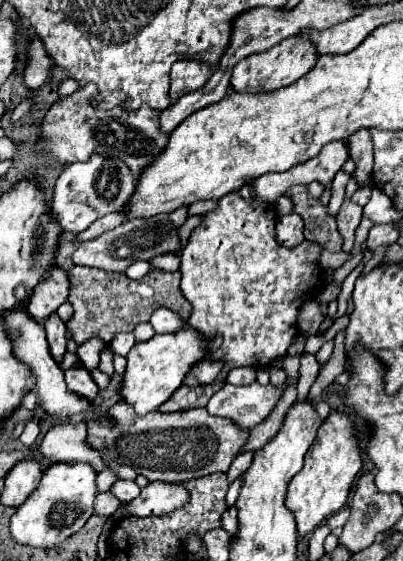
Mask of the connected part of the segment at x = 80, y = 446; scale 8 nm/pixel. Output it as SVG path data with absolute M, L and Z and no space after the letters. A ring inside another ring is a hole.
M68 423L54 425L46 433L40 451L46 459L52 459L56 463L88 463L98 473L106 467L102 455L86 441L86 423L80 423L76 427Z

